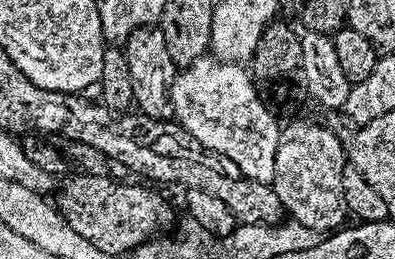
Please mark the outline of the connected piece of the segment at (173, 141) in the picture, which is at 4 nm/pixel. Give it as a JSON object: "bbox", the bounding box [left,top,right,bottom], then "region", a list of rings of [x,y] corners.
{"bbox":[130,127,286,226],"region":[[[157,127],[145,135],[145,143],[138,140],[133,145],[133,165],[130,174],[145,177],[159,183],[177,183],[182,188],[200,188],[220,199],[232,211],[236,222],[243,225],[263,223],[265,226],[277,226],[284,222],[286,210],[272,184],[247,179],[229,157],[217,152],[207,151],[197,139],[192,139],[185,128]]]}

